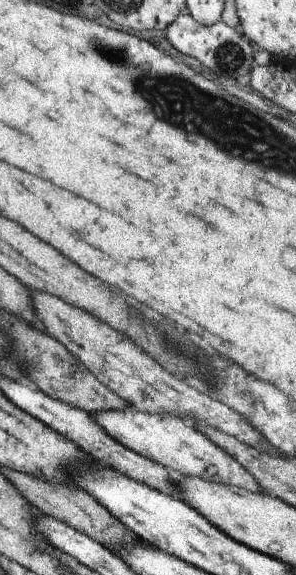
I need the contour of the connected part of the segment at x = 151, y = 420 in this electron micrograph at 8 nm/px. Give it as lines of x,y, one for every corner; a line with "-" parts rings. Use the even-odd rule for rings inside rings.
131,406
124,410
109,410
91,415
115,441
143,457
151,458
151,461
167,466
171,471
175,470
185,477
196,477
264,493
258,480
236,458
231,457
222,446
215,445
214,441
203,432
200,433
199,429
177,416
150,414

